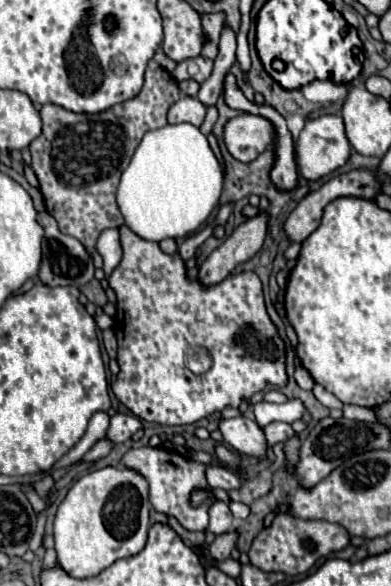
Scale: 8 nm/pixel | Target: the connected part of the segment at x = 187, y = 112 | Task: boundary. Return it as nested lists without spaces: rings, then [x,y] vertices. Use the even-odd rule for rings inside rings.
[[[181,96],[181,98],[169,108],[167,120],[169,120],[169,124],[189,122],[189,124],[193,124],[193,126],[201,126],[201,122],[205,120],[205,112],[207,112],[207,108],[205,108],[197,98]]]

